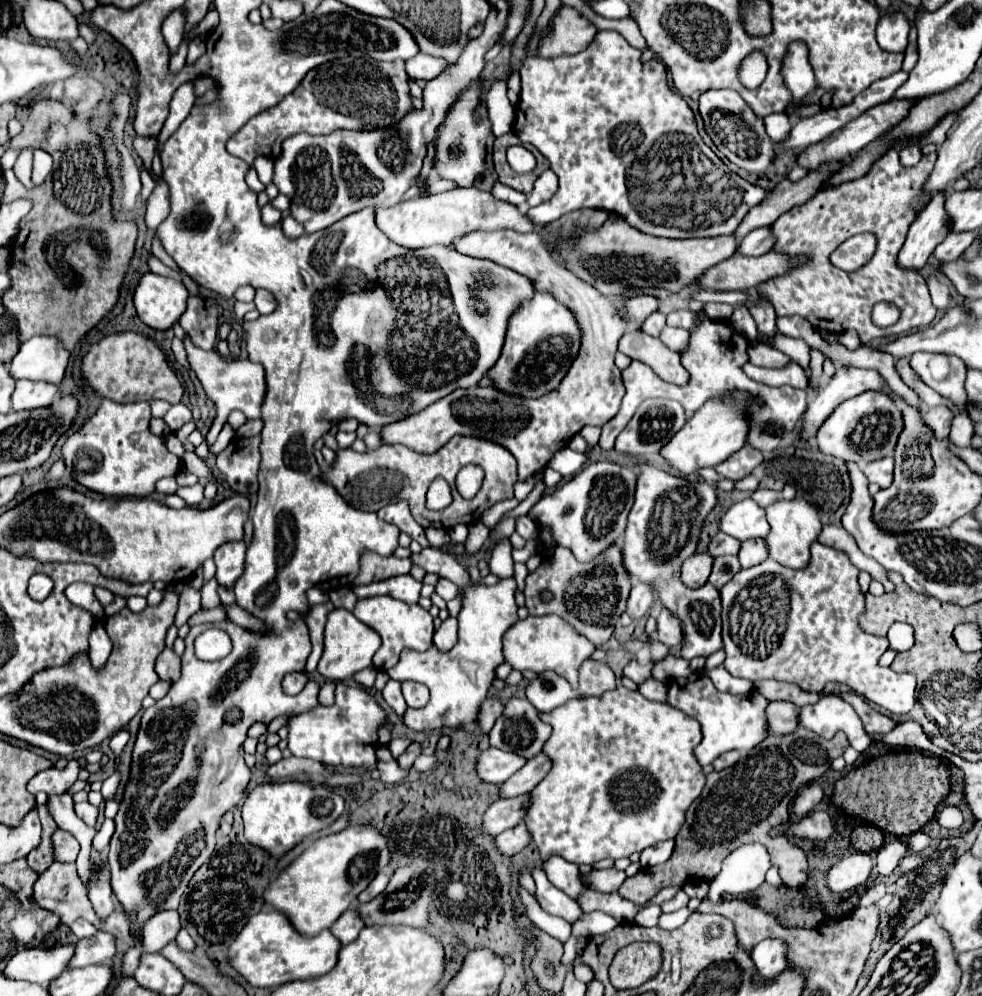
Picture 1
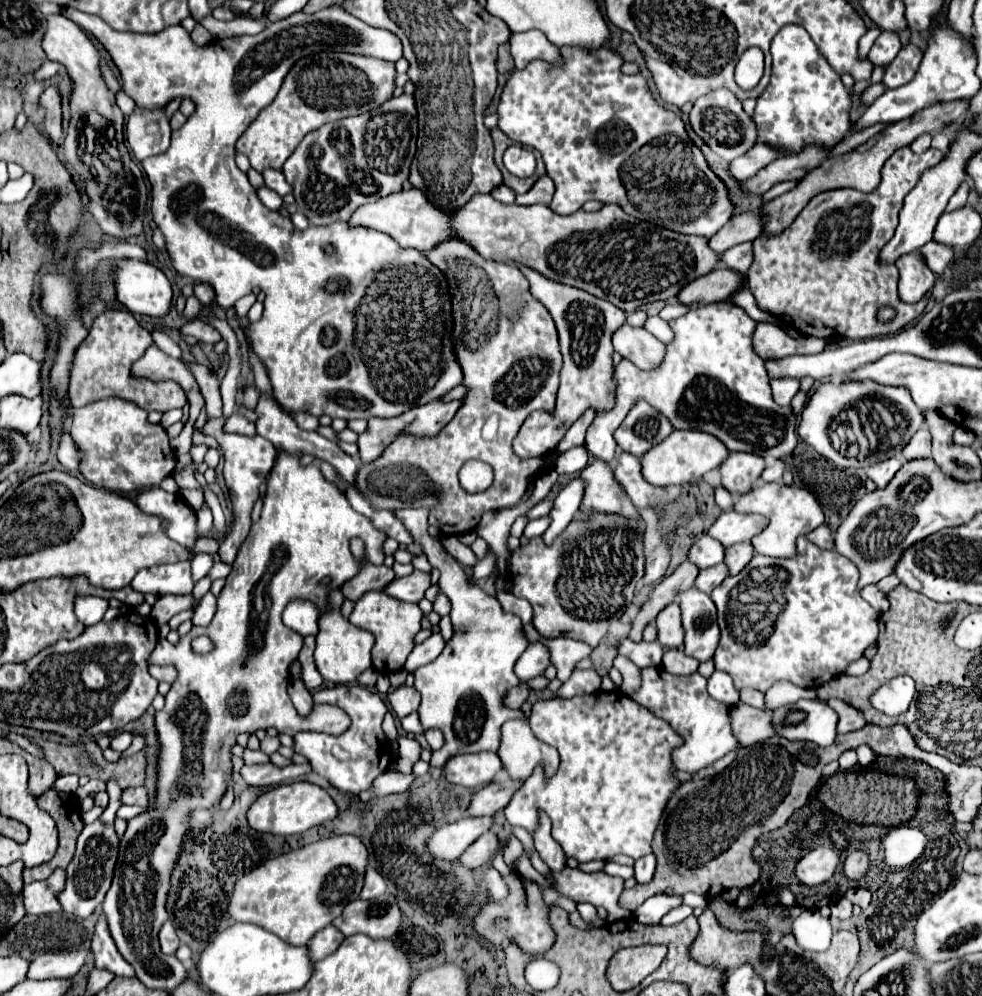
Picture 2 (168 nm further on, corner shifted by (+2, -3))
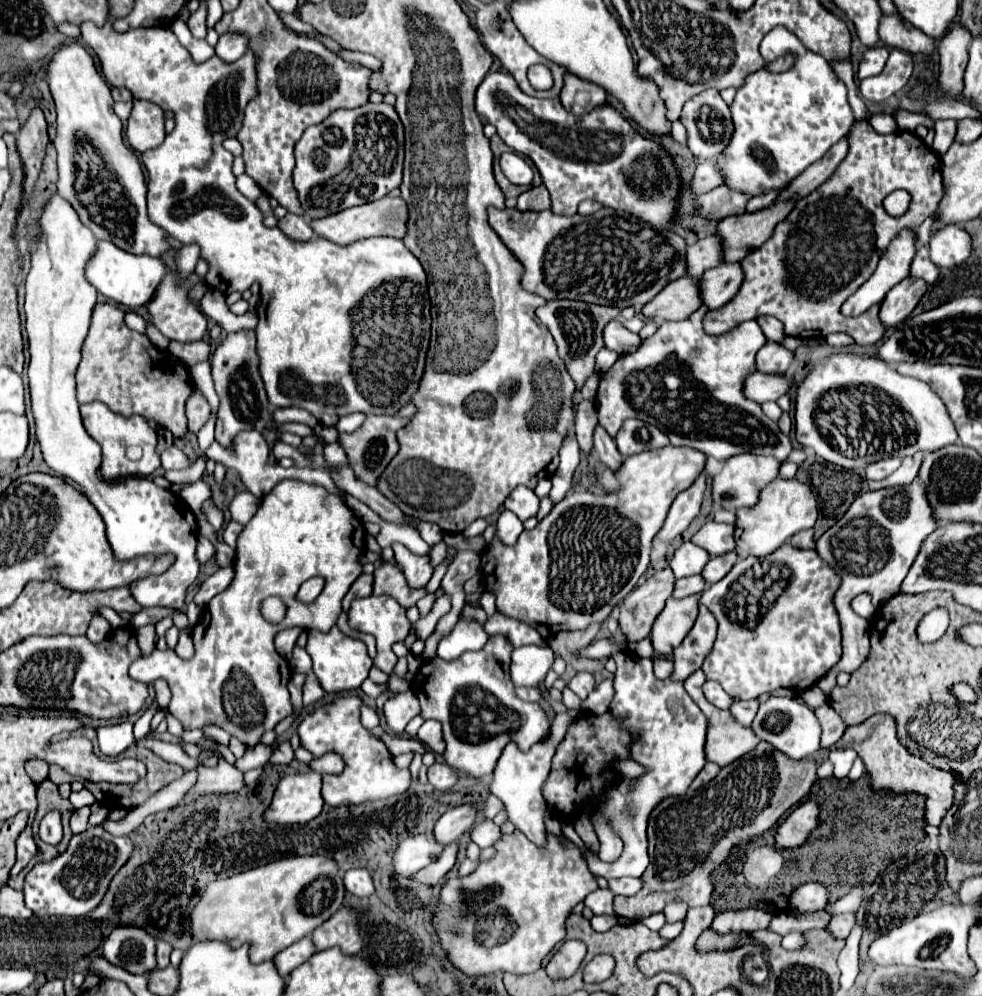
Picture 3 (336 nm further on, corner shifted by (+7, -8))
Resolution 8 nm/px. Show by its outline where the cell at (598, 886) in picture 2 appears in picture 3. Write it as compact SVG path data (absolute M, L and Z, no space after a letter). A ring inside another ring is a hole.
M515 830L513 834L501 834L493 848L495 856L481 862L469 876L455 876L441 884L439 904L433 912L433 928L449 962L471 978L495 972L529 974L539 970L541 960L565 938L565 920L573 906L597 890L595 876L589 872L581 848L565 836L547 832L545 846L535 846L523 832Z

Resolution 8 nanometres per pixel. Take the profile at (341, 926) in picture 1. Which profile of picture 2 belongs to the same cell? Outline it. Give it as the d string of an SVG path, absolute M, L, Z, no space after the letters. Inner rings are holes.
M332 925L324 927L324 929L318 931L318 933L312 937L312 941L308 943L308 947L310 947L310 957L312 957L314 961L324 959L324 957L330 955L332 951L336 951L336 947L340 947L342 939L344 939L344 935L340 935L340 931L336 931L336 927L332 927Z

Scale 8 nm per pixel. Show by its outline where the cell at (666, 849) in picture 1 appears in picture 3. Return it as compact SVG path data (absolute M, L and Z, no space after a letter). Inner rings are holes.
M617 878L617 880L609 880L607 884L613 894L621 894L621 896L633 896L641 888L639 878Z

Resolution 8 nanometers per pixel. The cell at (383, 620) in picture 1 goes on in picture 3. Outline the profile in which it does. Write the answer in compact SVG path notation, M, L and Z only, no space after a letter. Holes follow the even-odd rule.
M369 596L369 598L355 598L351 602L351 610L349 610L349 626L353 630L359 632L367 632L373 634L377 640L377 656L375 656L375 666L385 672L387 676L393 674L393 668L397 664L397 656L393 654L391 646L399 640L405 640L409 630L411 630L411 622L405 616L405 608L391 596Z

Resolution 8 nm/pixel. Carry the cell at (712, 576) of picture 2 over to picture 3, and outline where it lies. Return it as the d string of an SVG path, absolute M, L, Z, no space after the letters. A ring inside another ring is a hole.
M699 574L689 576L689 578L679 578L679 580L675 580L673 598L685 598L685 596L691 596L691 594L697 594L703 590L705 590L705 582Z

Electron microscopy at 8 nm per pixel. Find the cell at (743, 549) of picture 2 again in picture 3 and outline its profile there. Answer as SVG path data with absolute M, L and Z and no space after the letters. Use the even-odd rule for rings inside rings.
M727 552L727 554L723 554L723 556L711 558L711 560L705 564L703 572L701 572L703 580L707 582L707 586L719 582L719 580L733 568L735 562L737 562L737 552Z

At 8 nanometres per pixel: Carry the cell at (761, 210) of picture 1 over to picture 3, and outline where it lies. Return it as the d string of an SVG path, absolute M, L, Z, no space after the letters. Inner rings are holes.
M707 236L703 240L697 240L687 248L687 276L699 278L705 270L715 268L719 262L723 262L719 238Z

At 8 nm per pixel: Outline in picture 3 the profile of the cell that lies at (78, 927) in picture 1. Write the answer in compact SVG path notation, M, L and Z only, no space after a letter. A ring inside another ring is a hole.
M87 828L75 834L69 848L49 862L37 862L25 876L23 896L27 908L35 916L85 916L105 896L113 876L131 858L135 844L129 836L113 836L103 828Z

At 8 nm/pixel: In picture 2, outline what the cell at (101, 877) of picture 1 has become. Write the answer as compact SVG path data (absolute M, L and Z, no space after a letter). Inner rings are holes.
M100 913L100 919L96 921L96 927L94 927L92 951L94 951L96 969L108 969L114 975L122 975L122 977L132 977L134 975L132 965L126 963L122 959L122 955L118 953L118 949L116 949L116 943L114 943L114 939L110 935L104 913Z

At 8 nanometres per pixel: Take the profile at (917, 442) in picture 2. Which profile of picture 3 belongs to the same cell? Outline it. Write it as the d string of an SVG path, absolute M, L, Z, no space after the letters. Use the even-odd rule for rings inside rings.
M915 454L915 456L903 458L903 464L901 464L891 476L883 478L881 482L869 482L871 490L889 488L889 486L909 486L909 484L917 478L917 472L919 472L919 466L921 466L921 460L923 460L923 454Z

